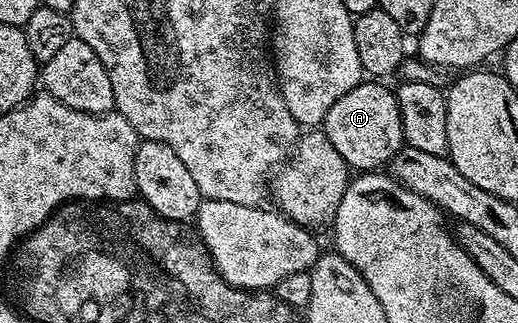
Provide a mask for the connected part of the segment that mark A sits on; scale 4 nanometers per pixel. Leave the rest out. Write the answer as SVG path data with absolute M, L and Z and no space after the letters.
M363 79L348 95L328 107L324 122L327 139L354 171L378 171L404 148L398 94L378 79Z

